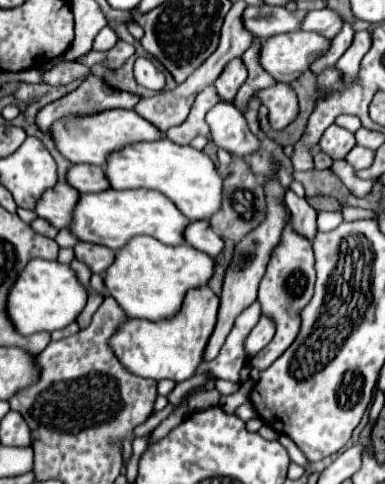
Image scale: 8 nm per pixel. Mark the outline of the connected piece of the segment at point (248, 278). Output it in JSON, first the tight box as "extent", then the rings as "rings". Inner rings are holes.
{"extent":[205,177,289,361],"rings":[[[269,177],[265,181],[265,185],[263,185],[263,189],[265,189],[265,199],[267,199],[265,223],[261,223],[261,227],[255,227],[253,231],[249,231],[249,235],[245,235],[245,239],[239,239],[235,243],[233,257],[231,257],[231,263],[229,263],[229,267],[225,271],[225,279],[223,279],[217,325],[215,325],[215,329],[213,329],[211,337],[209,337],[209,343],[205,347],[205,361],[211,361],[211,359],[215,359],[219,355],[219,349],[221,349],[225,337],[229,335],[229,331],[233,329],[233,323],[239,317],[239,313],[245,311],[257,299],[259,281],[265,275],[265,267],[267,267],[267,263],[271,259],[273,249],[281,243],[281,233],[283,233],[283,229],[287,225],[287,219],[289,219],[289,213],[287,213],[287,207],[285,207],[285,191],[287,189],[275,177]]]}

